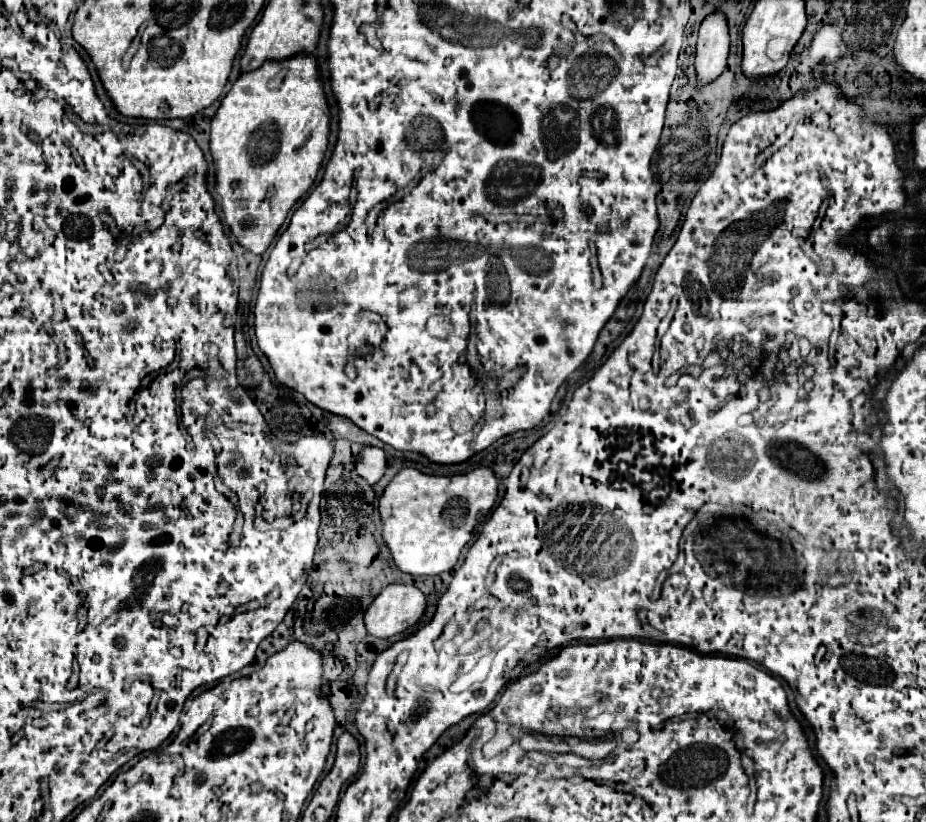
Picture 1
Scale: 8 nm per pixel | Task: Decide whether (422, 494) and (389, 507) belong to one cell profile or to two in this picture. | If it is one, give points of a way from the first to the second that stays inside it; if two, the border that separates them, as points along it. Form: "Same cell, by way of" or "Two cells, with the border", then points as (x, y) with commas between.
Same cell, by way of (387, 503)

